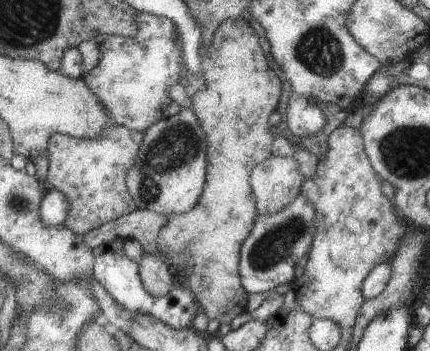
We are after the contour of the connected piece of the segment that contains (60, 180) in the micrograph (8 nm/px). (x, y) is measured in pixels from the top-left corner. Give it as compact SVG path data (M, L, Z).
M108 126L103 134L94 139L73 138L68 134L52 134L47 139L48 167L46 171L47 188L61 191L68 199L69 211L61 217L62 225L77 234L94 230L107 221L118 219L137 209L135 200L129 194L126 177L131 165L139 158L138 151L143 132L128 129L124 126Z

